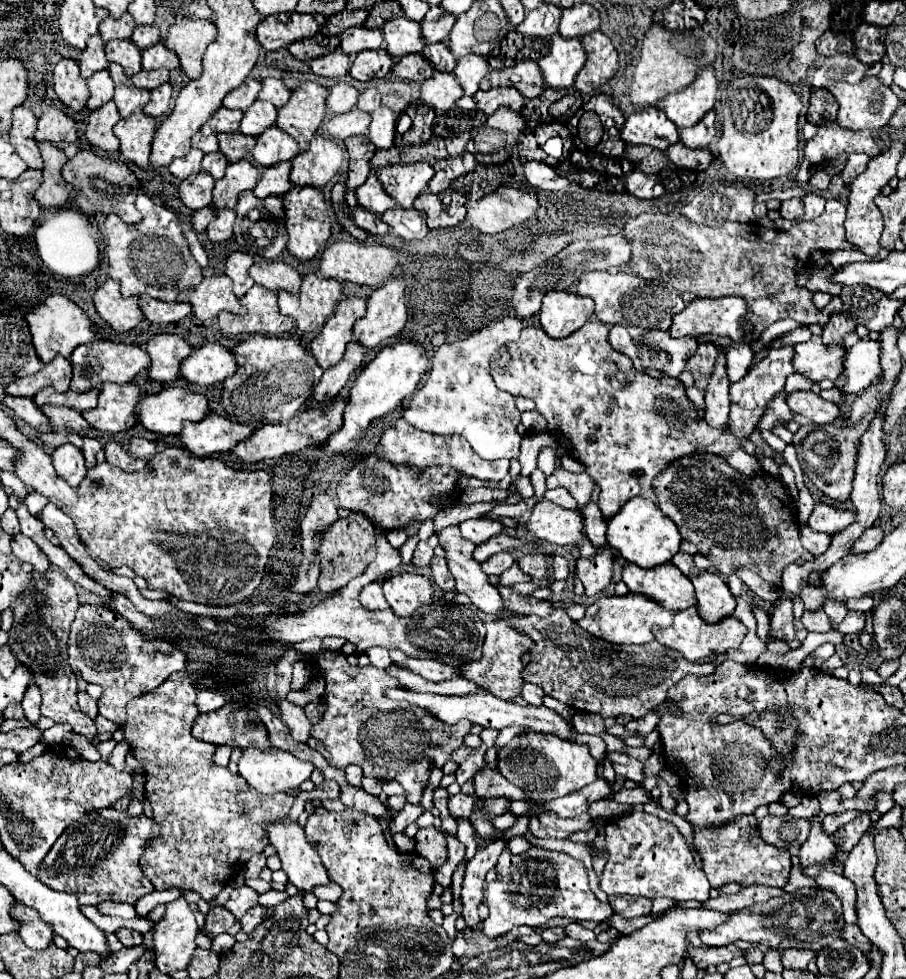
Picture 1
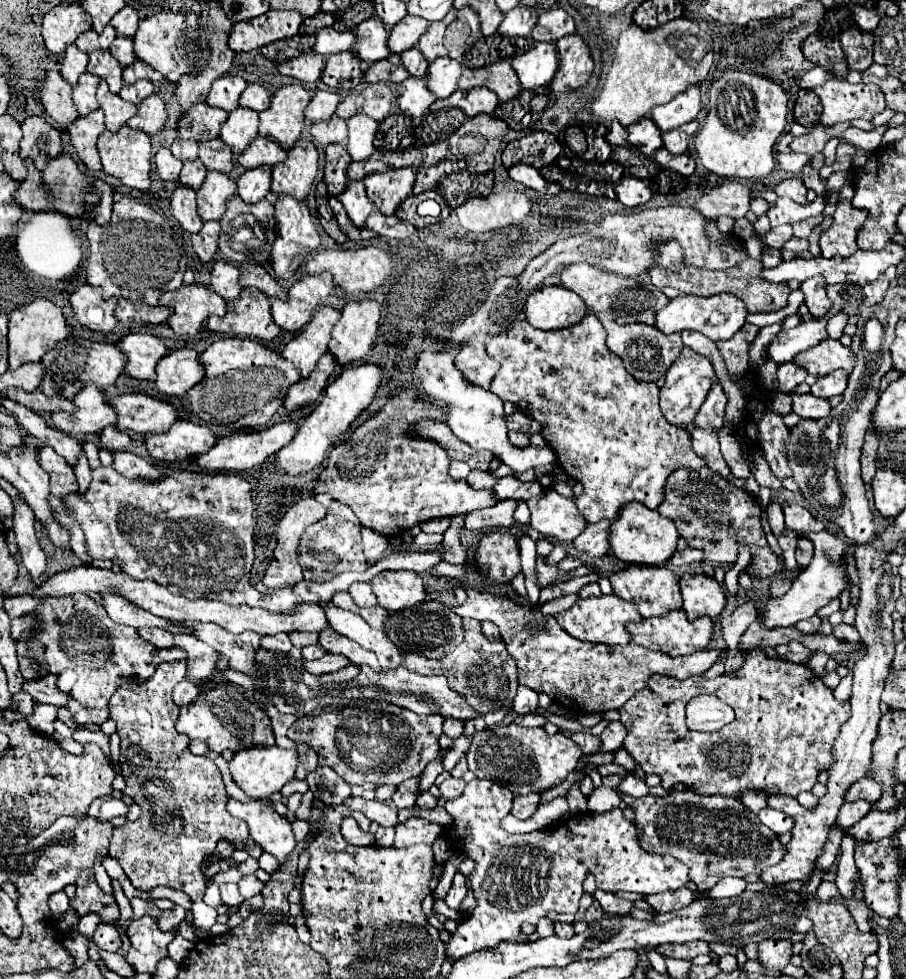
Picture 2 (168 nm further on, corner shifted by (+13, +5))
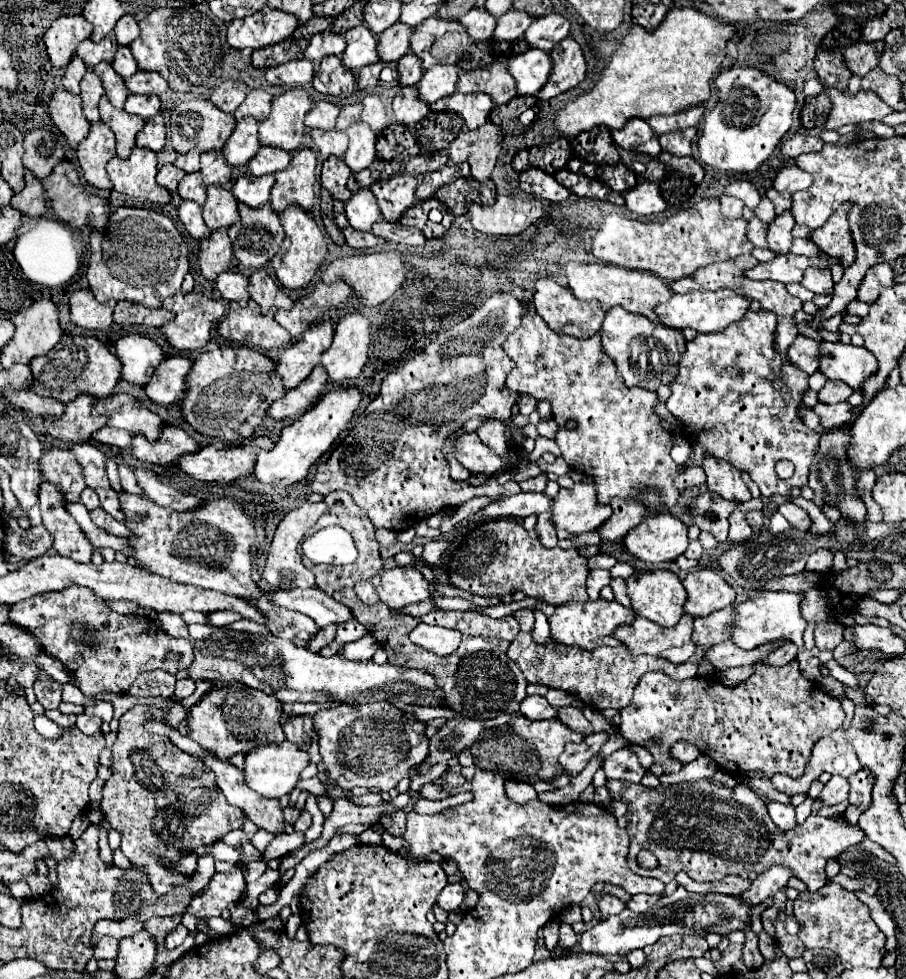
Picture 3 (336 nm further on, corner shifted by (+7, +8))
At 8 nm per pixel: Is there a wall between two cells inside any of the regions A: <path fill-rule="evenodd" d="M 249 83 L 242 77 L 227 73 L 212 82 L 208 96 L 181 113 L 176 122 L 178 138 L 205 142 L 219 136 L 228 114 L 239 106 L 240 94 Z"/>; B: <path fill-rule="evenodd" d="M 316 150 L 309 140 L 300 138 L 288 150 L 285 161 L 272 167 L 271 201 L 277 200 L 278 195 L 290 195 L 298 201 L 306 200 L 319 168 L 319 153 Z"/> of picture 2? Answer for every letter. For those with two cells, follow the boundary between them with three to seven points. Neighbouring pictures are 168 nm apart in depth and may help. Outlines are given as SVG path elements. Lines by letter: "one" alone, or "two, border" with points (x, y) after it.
A: two, border (202, 100), (215, 106), (228, 113)
B: one

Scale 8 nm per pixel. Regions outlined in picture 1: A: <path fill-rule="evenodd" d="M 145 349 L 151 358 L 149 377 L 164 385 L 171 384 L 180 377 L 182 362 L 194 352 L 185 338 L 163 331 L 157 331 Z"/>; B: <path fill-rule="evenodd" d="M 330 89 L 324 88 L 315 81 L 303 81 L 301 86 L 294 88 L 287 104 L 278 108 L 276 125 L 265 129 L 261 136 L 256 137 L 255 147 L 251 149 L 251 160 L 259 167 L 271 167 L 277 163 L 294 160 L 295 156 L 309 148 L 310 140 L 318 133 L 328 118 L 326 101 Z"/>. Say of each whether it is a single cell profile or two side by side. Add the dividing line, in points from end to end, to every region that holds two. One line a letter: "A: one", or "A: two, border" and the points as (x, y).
A: one
B: two, border (275, 126), (282, 128), (302, 150)

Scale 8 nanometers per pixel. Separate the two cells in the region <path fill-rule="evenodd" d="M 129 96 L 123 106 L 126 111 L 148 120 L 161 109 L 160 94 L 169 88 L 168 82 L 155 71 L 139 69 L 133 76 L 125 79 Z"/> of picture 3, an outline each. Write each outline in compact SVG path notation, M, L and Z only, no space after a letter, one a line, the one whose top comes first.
M139 69L133 76L125 79L129 93L137 95L163 94L169 88L168 82L155 71L142 71Z
M129 93L123 108L136 116L141 116L141 118L148 120L158 113L161 109L160 106L161 103L158 95L137 95Z

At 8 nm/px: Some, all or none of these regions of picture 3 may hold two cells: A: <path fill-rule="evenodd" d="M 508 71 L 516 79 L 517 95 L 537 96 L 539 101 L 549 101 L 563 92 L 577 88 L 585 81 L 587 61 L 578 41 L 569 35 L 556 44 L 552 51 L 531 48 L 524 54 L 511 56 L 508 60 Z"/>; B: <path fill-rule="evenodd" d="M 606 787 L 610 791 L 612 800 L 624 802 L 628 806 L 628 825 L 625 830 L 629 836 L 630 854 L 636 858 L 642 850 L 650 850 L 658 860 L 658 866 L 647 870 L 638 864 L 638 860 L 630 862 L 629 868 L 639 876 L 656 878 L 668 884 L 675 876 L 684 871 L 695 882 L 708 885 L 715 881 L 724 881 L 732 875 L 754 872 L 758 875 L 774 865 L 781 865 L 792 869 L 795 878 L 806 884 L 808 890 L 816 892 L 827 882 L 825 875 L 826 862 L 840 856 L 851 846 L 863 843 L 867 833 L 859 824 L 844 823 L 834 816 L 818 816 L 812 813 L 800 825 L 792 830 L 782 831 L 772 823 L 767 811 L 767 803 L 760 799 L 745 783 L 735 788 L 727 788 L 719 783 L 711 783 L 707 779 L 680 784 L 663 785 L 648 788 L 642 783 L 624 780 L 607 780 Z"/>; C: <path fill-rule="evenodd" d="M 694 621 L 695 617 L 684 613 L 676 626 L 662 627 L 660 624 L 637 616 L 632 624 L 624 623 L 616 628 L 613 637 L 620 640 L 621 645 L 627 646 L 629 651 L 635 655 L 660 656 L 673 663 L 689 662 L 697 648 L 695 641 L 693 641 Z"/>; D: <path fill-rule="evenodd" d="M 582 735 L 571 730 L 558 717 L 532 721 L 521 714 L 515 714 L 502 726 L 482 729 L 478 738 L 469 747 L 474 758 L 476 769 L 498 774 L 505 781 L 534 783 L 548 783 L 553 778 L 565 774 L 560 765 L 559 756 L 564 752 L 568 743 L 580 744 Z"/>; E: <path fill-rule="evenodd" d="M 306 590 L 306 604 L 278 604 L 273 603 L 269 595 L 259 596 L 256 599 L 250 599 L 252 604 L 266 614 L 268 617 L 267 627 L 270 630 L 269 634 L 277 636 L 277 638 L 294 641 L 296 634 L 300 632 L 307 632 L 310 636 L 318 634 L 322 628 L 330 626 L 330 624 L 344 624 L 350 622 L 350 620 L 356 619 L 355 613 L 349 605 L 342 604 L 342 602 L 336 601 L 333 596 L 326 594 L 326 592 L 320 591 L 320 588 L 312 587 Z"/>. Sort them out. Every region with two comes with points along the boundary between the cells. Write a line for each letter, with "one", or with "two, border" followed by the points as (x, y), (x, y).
A: two, border (550, 51), (551, 74), (537, 92), (537, 95)
B: one
C: one
D: one
E: two, border (277, 605), (310, 616), (321, 628)

